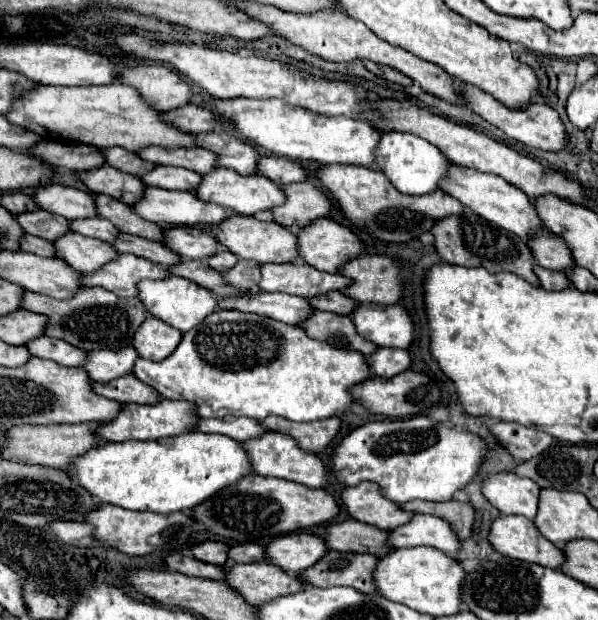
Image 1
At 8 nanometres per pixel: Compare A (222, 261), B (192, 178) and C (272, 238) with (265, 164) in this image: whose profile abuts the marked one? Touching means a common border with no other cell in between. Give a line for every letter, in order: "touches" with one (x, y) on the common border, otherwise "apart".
A: apart
B: apart
C: apart

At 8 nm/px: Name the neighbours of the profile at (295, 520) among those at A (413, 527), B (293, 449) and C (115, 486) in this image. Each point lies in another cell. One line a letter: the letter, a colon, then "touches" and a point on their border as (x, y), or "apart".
A: apart
B: touches (290, 480)
C: touches (220, 491)

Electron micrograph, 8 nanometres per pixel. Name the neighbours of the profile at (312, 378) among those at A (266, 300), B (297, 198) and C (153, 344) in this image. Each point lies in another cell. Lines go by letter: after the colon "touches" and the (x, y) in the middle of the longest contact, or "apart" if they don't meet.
A: touches (260, 315)
B: apart
C: touches (166, 357)

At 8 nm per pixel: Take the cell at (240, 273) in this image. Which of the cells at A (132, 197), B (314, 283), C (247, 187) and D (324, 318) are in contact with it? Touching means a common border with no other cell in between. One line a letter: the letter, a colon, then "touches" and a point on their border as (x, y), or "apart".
A: apart
B: touches (261, 277)
C: apart
D: apart

